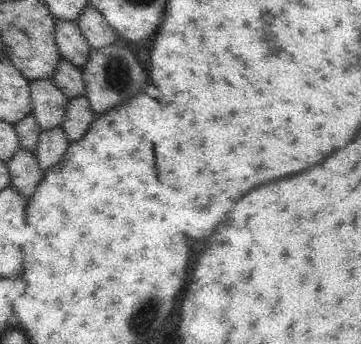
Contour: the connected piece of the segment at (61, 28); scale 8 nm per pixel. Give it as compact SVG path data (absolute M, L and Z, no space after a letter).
M76 21L55 23L56 43L63 59L68 59L74 67L84 67L91 47Z

